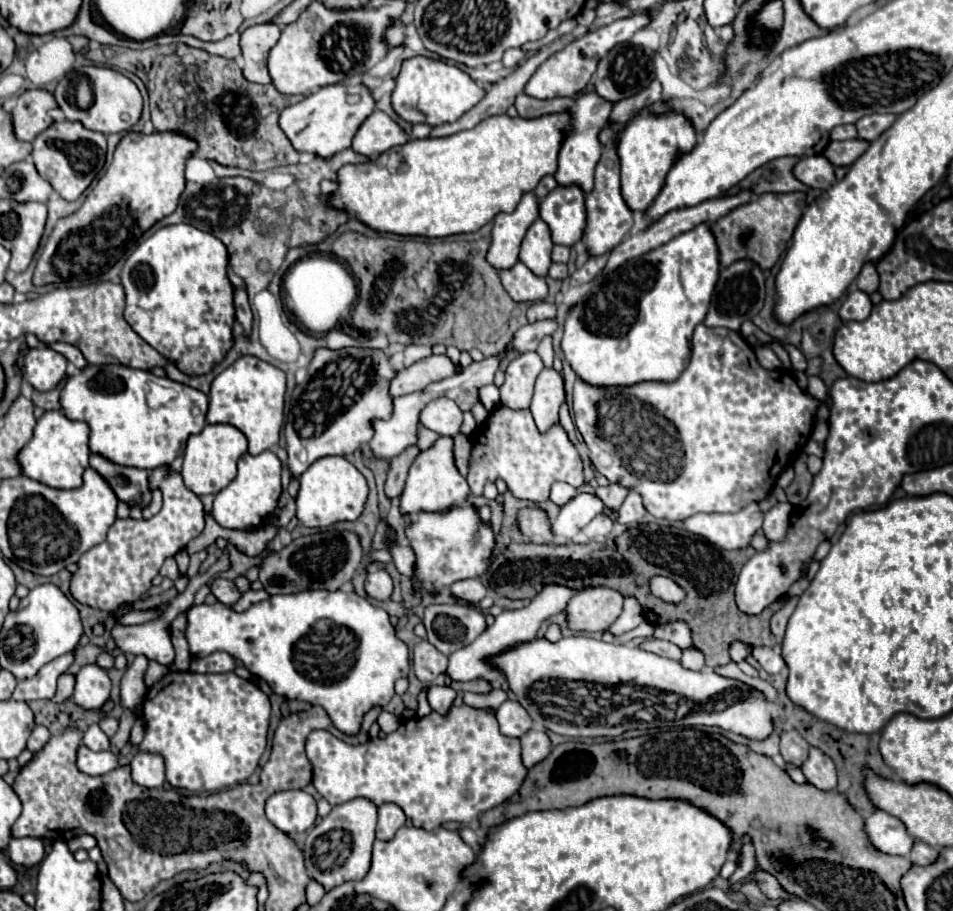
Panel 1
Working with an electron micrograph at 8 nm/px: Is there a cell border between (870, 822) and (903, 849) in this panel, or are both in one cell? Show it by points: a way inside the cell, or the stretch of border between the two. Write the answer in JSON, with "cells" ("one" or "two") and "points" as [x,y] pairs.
{"cells":"one","points":[[882,840]]}

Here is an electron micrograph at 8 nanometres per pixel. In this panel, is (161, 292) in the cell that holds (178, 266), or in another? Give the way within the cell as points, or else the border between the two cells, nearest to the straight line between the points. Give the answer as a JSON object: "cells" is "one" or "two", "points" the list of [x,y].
{"cells":"one","points":[[171,280]]}

